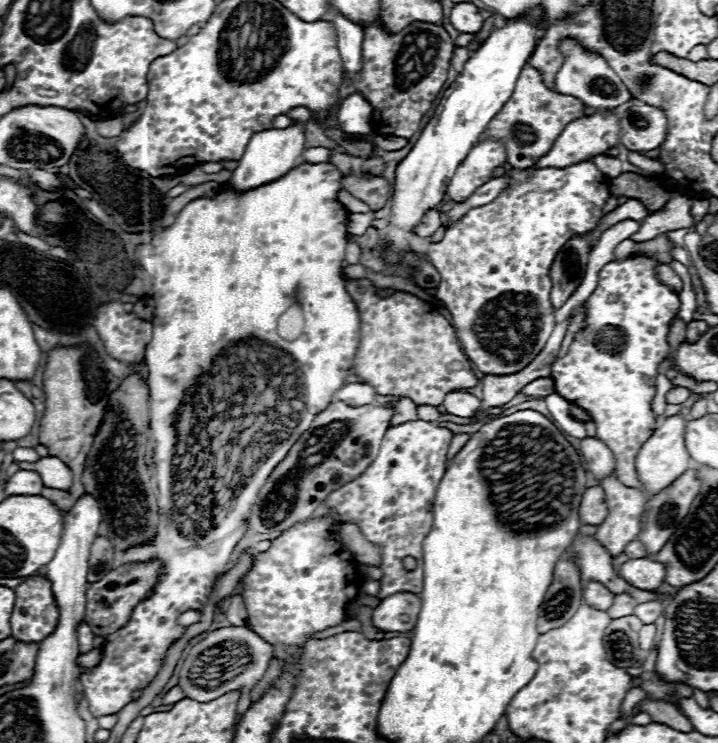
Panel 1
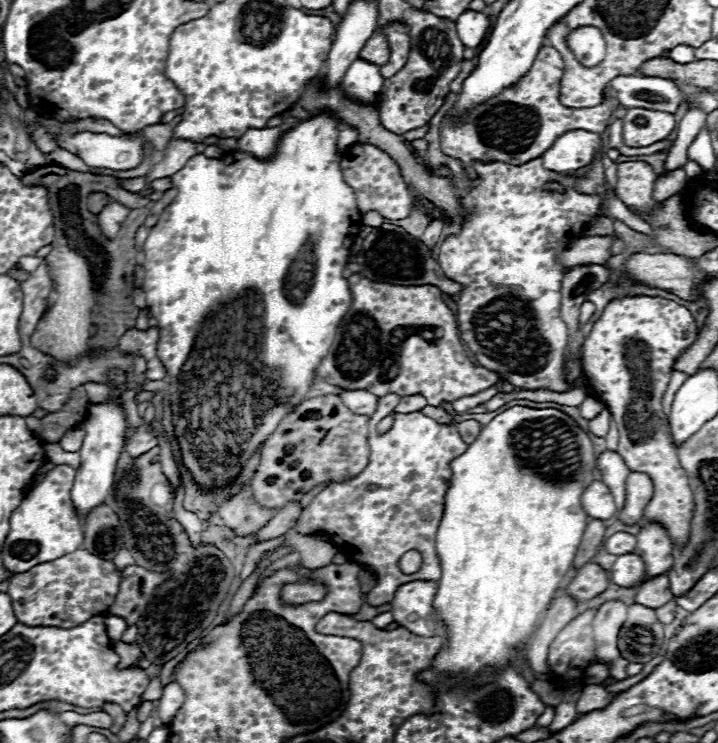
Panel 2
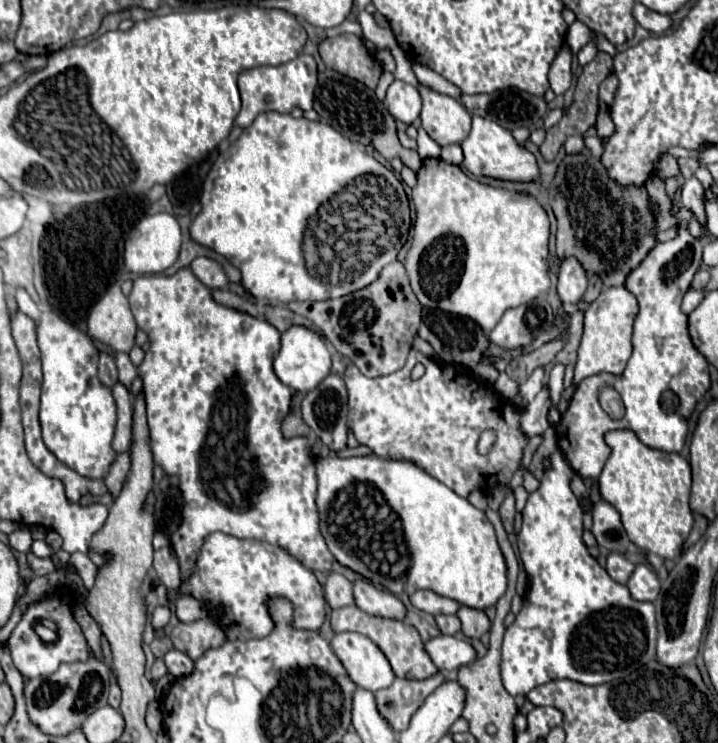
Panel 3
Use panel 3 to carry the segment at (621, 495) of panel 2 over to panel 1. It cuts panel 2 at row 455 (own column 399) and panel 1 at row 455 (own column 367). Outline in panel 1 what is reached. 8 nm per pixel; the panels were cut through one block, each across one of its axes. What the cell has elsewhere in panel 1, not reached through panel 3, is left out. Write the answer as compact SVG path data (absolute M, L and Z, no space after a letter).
M582 438L578 452L584 458L586 468L596 478L604 478L608 474L614 474L614 456L612 456L610 448L602 440L598 440L598 438Z

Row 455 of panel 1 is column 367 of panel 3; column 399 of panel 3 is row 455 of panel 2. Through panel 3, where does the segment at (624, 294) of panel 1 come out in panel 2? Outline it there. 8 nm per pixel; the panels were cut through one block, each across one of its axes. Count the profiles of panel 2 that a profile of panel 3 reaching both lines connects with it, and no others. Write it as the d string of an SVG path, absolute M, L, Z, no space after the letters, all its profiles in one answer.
M620 296L606 304L582 344L582 370L600 388L600 402L610 408L612 420L620 430L616 452L632 472L644 472L652 478L654 496L644 510L644 518L662 522L670 538L680 544L688 536L694 496L670 438L668 418L662 412L662 396L674 360L694 342L696 334L696 322L684 306L654 296Z

